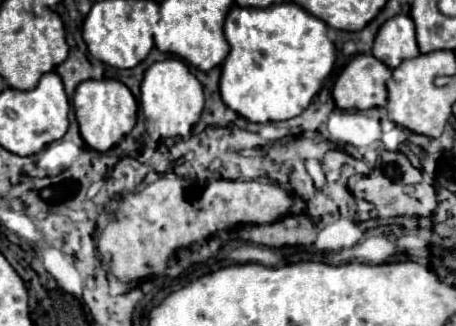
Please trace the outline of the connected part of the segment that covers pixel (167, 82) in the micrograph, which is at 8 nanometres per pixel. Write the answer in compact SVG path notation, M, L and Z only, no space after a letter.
M168 57L164 61L154 63L144 73L140 107L146 121L146 131L150 139L166 139L166 137L188 137L192 127L200 121L204 109L204 93L200 81L190 73L184 61L176 57Z

